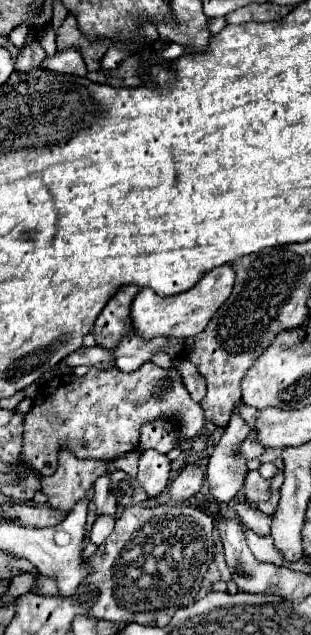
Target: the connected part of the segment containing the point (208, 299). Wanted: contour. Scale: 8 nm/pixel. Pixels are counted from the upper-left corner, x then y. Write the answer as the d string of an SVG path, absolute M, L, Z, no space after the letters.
M220 266L214 268L212 272L208 272L200 284L196 284L194 288L190 288L188 292L182 292L180 296L168 296L162 298L158 296L152 288L142 288L130 306L130 324L132 324L132 332L144 340L154 340L154 338L192 338L196 334L200 334L208 320L212 318L212 314L220 308L220 304L224 304L224 300L228 300L230 292L232 292L232 284L234 284L234 274L232 268Z

